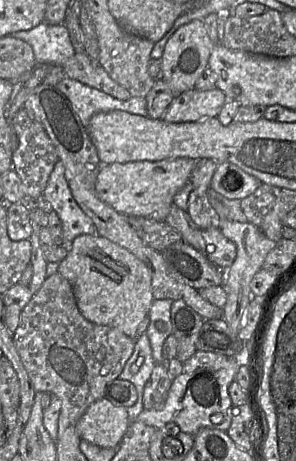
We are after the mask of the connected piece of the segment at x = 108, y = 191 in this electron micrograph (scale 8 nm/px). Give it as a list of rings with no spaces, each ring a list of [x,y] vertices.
[[[191,158],[103,164],[95,191],[100,200],[121,214],[165,221],[175,195],[189,182],[196,164]]]

